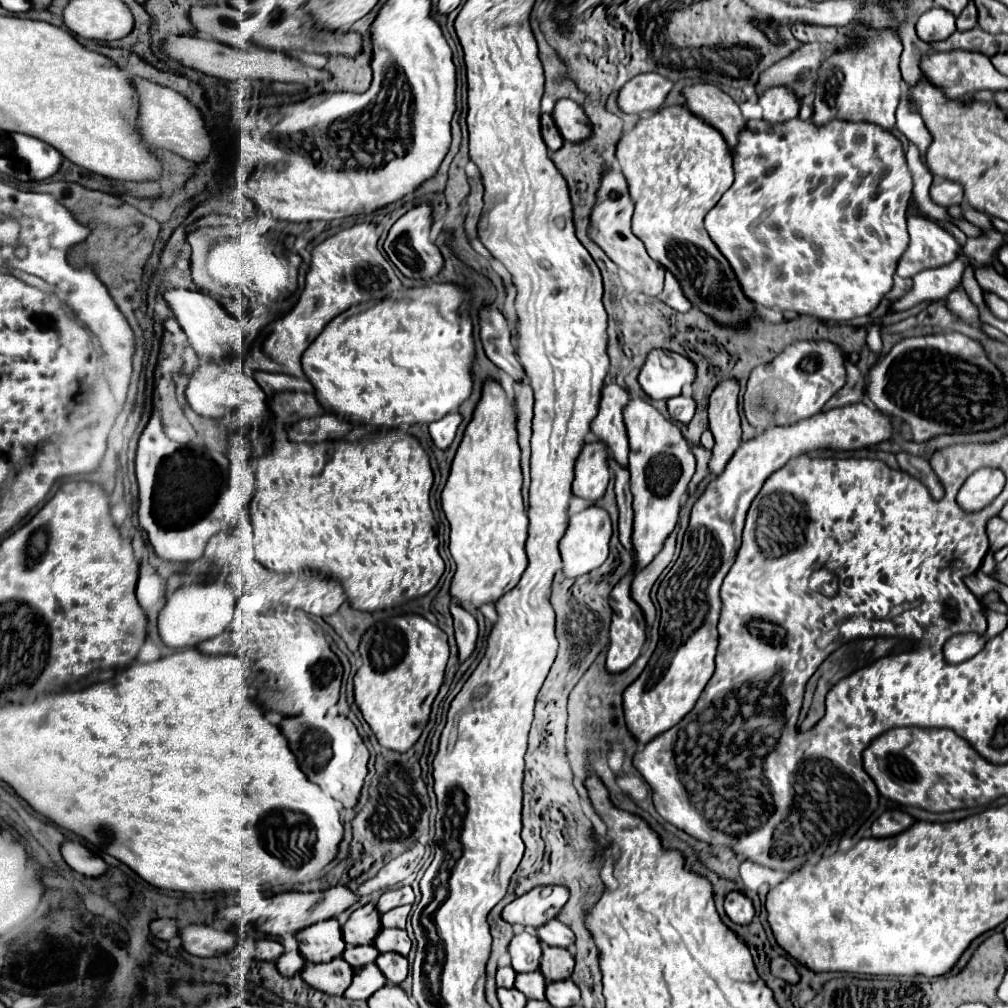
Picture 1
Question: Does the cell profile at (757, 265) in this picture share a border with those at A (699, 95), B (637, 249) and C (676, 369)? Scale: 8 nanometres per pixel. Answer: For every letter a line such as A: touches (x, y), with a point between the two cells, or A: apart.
A: touches (740, 134)
B: apart
C: apart

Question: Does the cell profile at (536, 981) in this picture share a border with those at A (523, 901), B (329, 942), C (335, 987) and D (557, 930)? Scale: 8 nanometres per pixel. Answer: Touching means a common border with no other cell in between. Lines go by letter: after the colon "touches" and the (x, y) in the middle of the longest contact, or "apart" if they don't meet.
A: apart
B: apart
C: apart
D: apart

